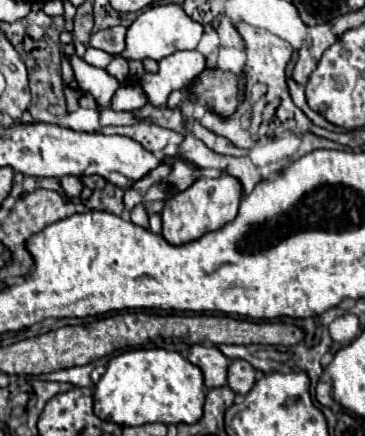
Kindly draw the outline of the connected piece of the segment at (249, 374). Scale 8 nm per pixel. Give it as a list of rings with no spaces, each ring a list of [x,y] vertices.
[[[233,359],[227,371],[227,385],[235,391],[235,393],[249,393],[249,389],[255,385],[257,379],[257,371],[253,369],[251,363],[243,361],[243,359]]]

